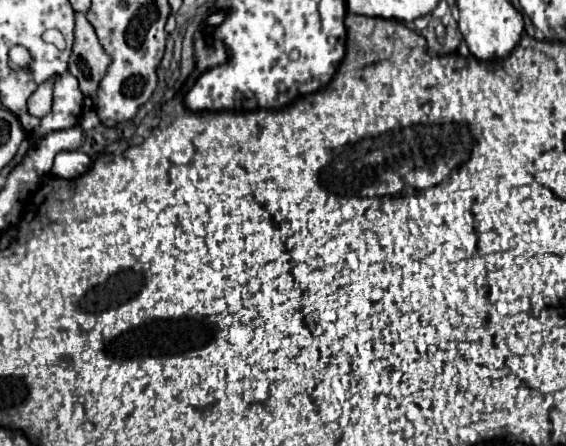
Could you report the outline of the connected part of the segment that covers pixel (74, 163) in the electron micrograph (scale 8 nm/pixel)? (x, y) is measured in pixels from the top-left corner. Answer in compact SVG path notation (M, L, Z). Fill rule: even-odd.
M63 151L58 153L52 166L52 176L56 178L76 178L86 174L90 168L90 156L80 151Z

